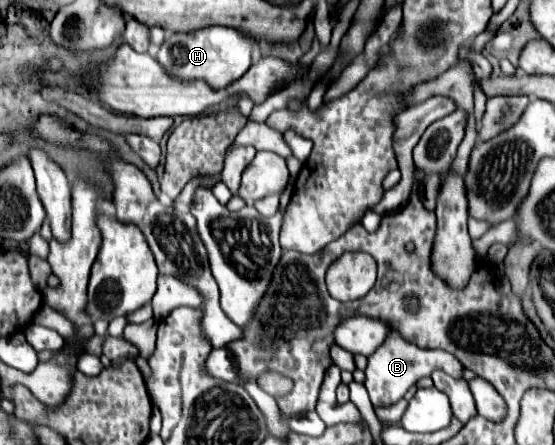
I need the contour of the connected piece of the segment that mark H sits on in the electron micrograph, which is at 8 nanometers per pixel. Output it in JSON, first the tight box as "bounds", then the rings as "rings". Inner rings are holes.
{"bounds":[155,26,257,90],"rings":[[[211,26],[203,28],[197,34],[171,34],[163,46],[159,48],[155,60],[163,64],[165,72],[181,80],[207,80],[211,88],[219,90],[229,86],[231,82],[239,80],[253,62],[253,48],[257,46],[255,40],[249,40],[241,32],[225,26]]]}

